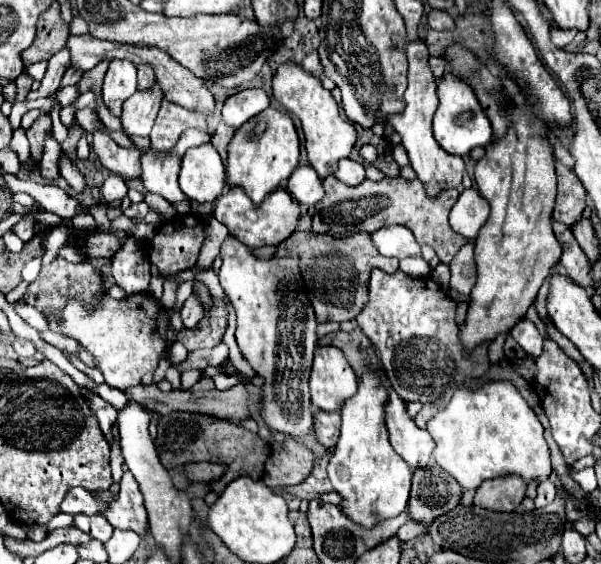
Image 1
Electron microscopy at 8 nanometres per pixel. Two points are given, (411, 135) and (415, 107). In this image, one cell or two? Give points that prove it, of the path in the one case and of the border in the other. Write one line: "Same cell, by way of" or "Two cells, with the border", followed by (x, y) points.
Same cell, by way of (418, 121)

